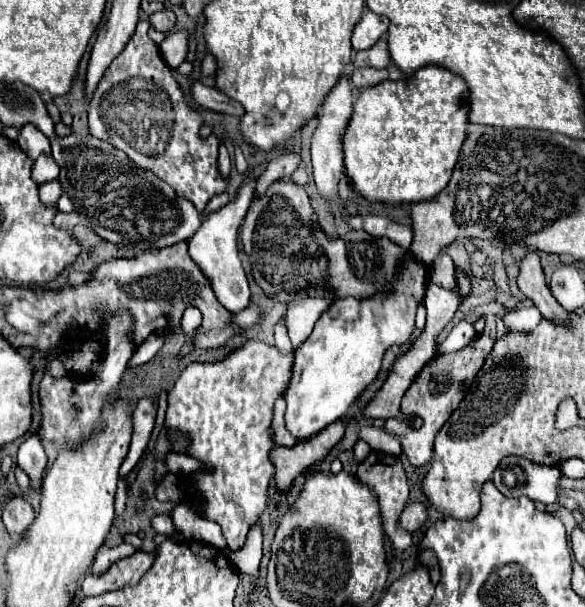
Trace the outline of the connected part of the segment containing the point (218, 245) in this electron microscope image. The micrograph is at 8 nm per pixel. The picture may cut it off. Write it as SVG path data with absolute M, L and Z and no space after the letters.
M248 183L248 185L244 185L244 189L242 189L242 193L236 201L230 201L220 211L212 213L200 225L200 229L194 233L194 237L190 237L190 241L188 241L190 257L196 261L200 271L208 277L208 281L210 281L214 293L216 293L216 299L230 313L244 311L250 305L250 297L252 297L250 287L248 287L248 277L246 277L246 273L242 269L242 263L238 259L238 243L236 243L238 227L242 225L242 221L246 217L246 211L252 203L252 197L254 197L254 183L252 185Z

